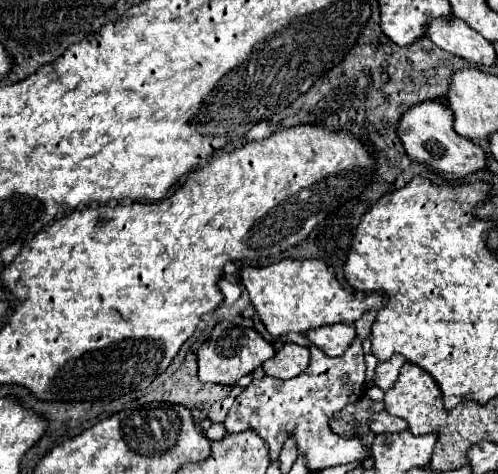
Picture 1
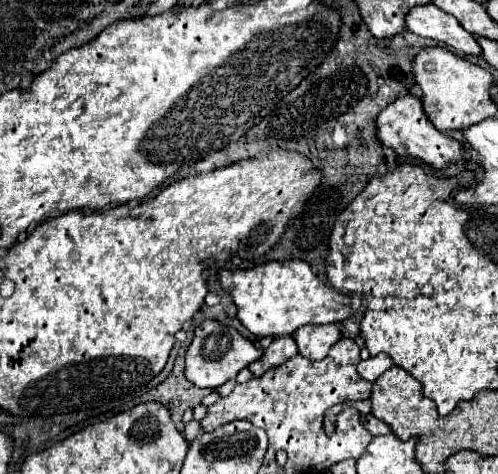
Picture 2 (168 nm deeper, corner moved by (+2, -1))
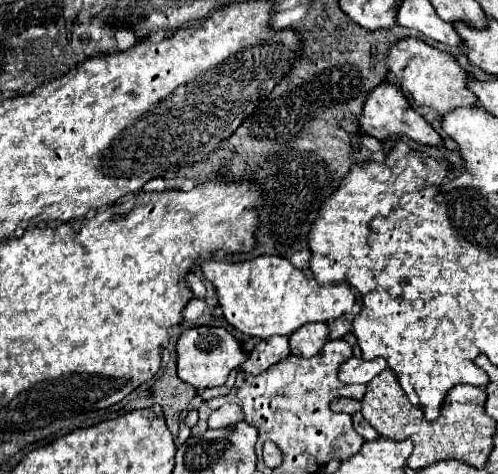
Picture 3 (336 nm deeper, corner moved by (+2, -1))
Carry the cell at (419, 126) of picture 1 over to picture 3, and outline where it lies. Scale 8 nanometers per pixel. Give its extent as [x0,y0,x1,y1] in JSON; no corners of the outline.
[360,81,442,145]

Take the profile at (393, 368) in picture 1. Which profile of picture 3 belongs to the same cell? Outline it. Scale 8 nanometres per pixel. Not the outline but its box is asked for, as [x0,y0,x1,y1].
[340,357,388,385]

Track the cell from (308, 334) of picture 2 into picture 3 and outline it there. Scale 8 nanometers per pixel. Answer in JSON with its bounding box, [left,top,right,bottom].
[290,322,328,357]

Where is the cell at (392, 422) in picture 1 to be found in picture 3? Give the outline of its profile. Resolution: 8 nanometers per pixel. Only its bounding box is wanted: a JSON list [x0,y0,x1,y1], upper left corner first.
[352,413,378,441]

